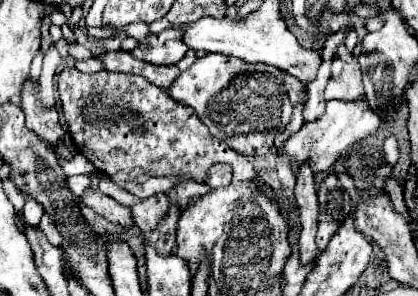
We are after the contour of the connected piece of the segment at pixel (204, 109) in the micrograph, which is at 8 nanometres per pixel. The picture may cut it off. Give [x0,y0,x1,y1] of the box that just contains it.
[168,53,292,157]

